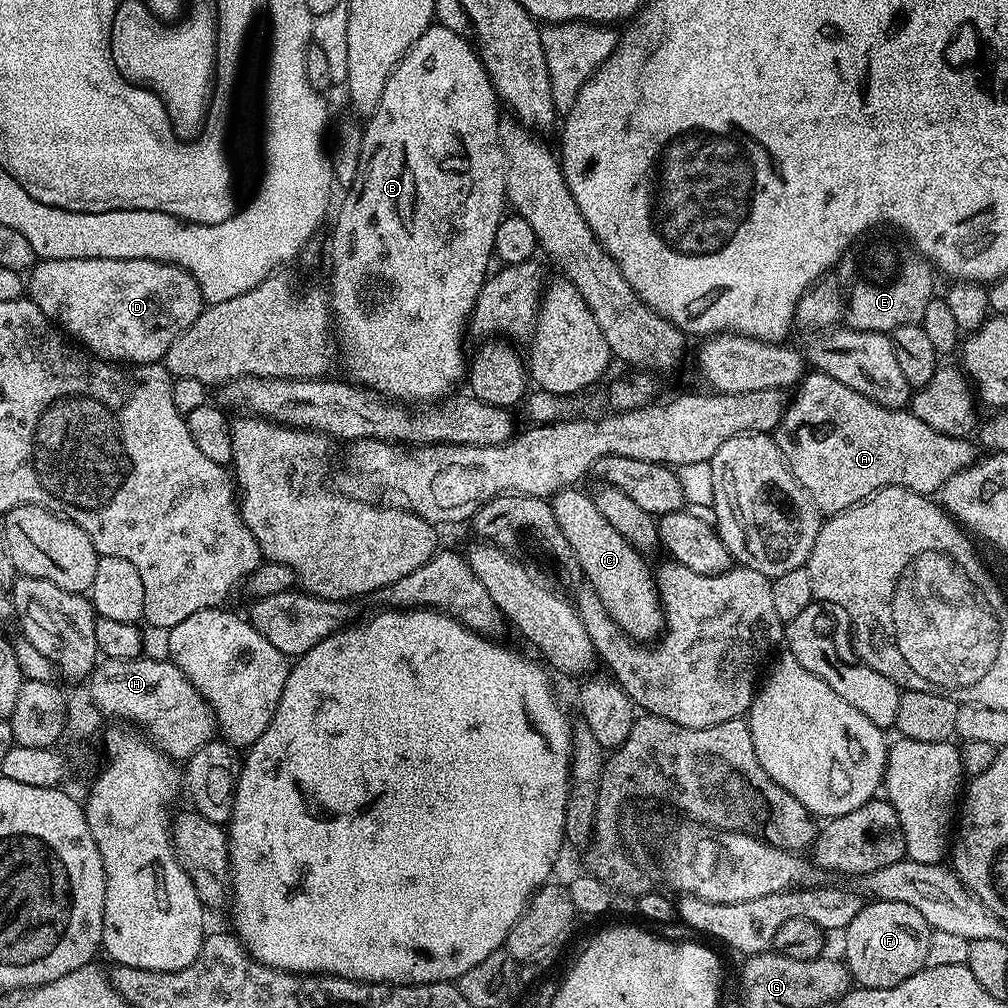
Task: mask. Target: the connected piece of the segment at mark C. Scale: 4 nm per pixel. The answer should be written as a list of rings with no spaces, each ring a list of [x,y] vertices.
[[[576,486],[564,488],[551,497],[558,530],[566,534],[566,542],[570,542],[574,550],[583,579],[592,583],[589,584],[591,591],[602,598],[614,622],[618,622],[623,632],[637,642],[655,641],[666,625],[653,569],[648,569],[644,561],[647,559],[622,534],[618,534],[618,530],[614,530],[606,518],[602,518],[602,510],[598,510],[595,499],[580,490]]]

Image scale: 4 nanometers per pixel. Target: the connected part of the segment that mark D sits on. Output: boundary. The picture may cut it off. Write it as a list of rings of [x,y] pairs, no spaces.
[[[114,258],[40,260],[27,273],[26,296],[48,320],[83,345],[91,355],[121,366],[163,361],[170,346],[199,318],[206,304],[195,278],[184,268],[157,260]]]

